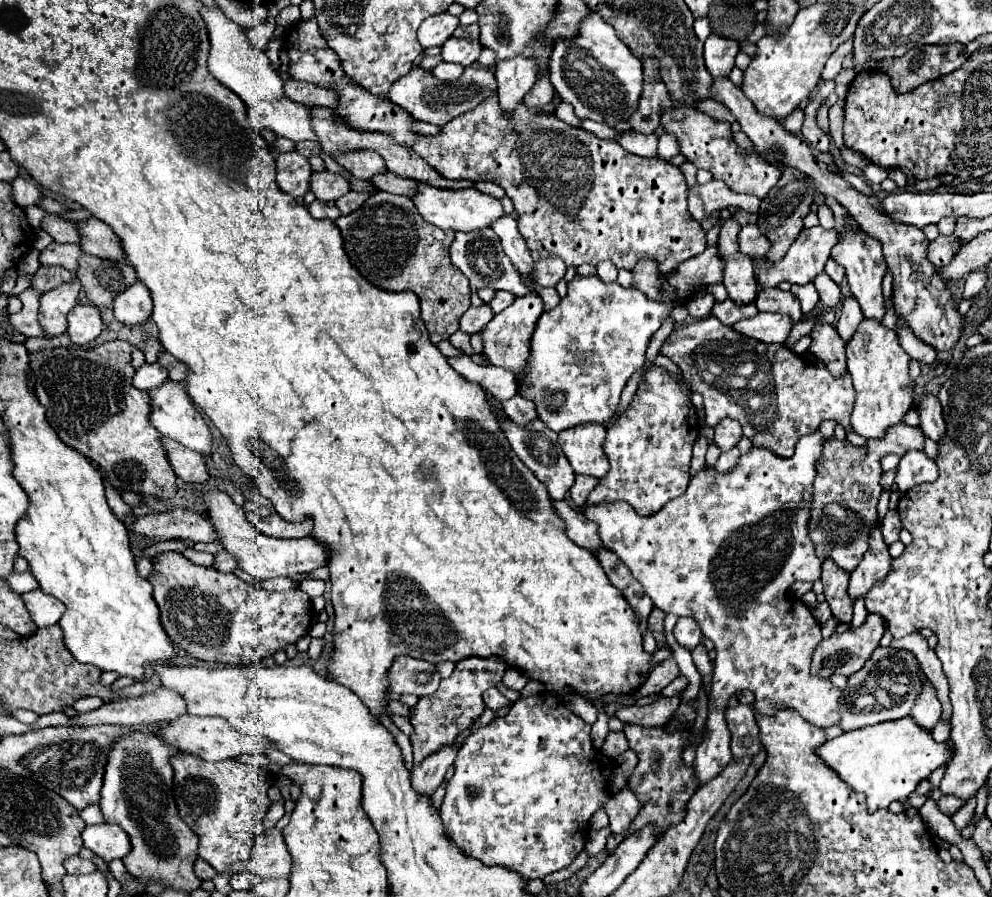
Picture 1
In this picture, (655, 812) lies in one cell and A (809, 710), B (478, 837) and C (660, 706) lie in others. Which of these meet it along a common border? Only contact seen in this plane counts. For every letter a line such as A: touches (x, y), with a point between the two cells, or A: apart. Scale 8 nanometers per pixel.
A: touches (695, 775)
B: touches (636, 815)
C: touches (642, 725)

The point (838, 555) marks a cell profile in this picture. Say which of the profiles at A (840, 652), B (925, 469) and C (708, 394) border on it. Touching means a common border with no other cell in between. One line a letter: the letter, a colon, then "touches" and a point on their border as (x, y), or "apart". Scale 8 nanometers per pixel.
A: apart
B: touches (911, 449)
C: touches (856, 445)

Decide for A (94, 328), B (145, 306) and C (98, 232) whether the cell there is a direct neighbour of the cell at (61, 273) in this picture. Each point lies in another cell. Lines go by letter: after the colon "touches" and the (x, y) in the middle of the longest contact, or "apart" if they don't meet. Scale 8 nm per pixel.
A: apart
B: apart
C: apart

